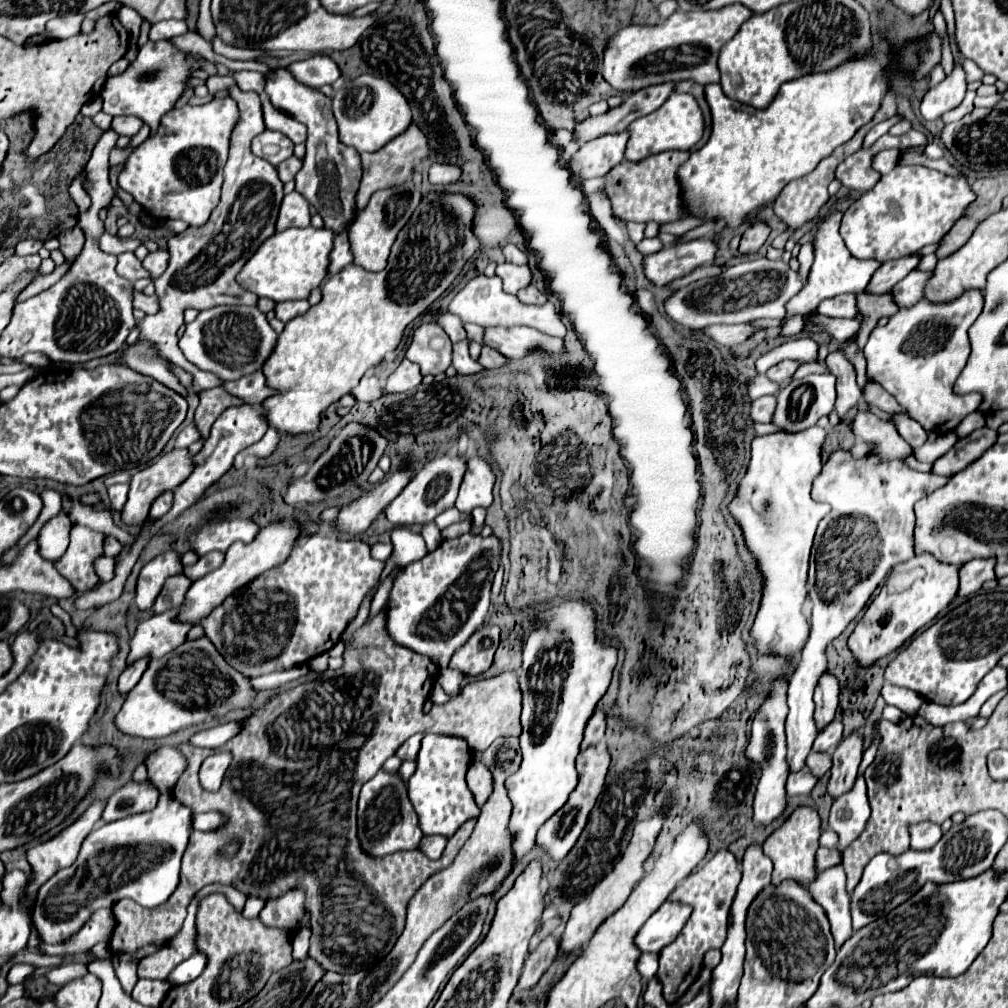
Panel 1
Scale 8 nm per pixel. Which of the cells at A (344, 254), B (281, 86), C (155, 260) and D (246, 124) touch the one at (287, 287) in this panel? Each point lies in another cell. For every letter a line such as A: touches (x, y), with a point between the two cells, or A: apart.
A: touches (330, 254)
B: touches (329, 229)
C: apart
D: touches (245, 264)

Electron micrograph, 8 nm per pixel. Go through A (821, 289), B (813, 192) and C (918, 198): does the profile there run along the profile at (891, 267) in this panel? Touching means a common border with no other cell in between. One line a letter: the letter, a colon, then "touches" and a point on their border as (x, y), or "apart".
A: touches (872, 275)
B: apart
C: touches (897, 257)

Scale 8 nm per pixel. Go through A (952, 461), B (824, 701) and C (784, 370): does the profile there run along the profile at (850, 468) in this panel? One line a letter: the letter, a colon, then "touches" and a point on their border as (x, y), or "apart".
A: touches (940, 475)
B: touches (814, 703)
C: apart

